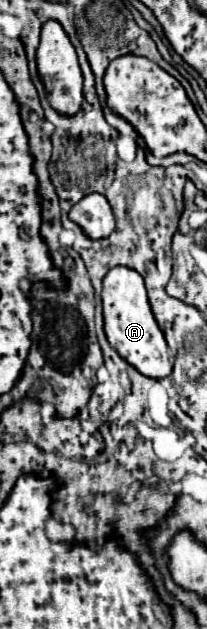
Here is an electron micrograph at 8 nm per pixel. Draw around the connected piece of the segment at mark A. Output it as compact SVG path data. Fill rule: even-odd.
M111 268L103 278L103 318L105 318L105 334L109 344L125 358L133 368L137 368L143 376L149 378L165 378L173 370L173 362L169 356L169 348L163 332L159 330L149 300L143 278L131 268Z

